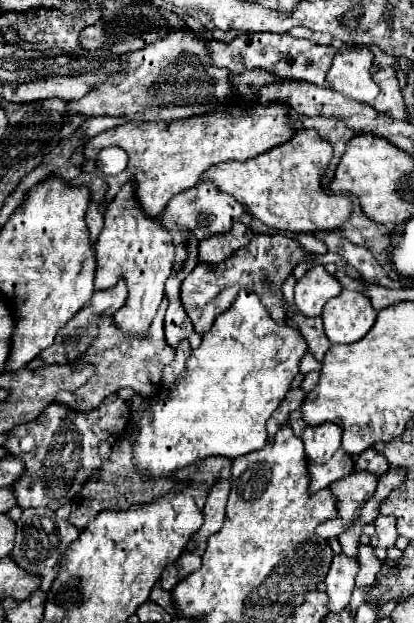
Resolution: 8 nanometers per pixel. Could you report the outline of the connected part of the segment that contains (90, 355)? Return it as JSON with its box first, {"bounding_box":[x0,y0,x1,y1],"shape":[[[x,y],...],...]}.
{"bounding_box":[55,301,175,411],"shape":[[[163,301],[145,337],[125,337],[125,333],[121,333],[117,325],[113,325],[113,317],[99,317],[99,335],[91,343],[87,353],[77,361],[77,367],[83,367],[85,363],[93,363],[97,367],[95,375],[75,391],[59,391],[55,401],[69,405],[71,409],[77,409],[77,411],[91,411],[91,409],[97,409],[97,405],[109,393],[115,393],[121,387],[131,387],[135,389],[135,393],[145,397],[157,395],[161,371],[175,357],[175,349],[171,345],[165,345],[165,331],[163,331],[165,309],[167,309],[167,303]]]}

